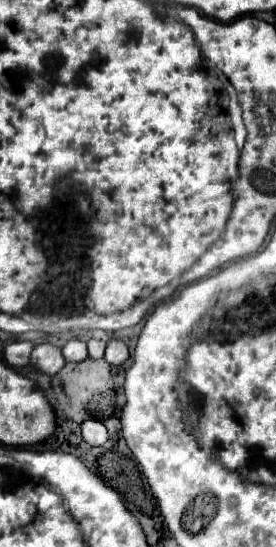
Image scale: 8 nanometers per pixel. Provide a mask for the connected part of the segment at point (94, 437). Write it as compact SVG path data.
M90 418L90 420L84 420L80 426L82 426L82 438L90 446L102 446L108 440L108 430L102 422Z

